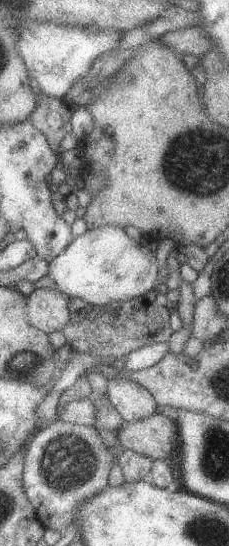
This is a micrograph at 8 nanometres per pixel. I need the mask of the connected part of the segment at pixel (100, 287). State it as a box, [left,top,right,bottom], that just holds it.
[47,226,158,306]

